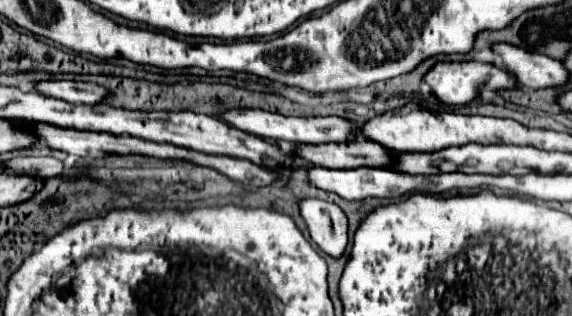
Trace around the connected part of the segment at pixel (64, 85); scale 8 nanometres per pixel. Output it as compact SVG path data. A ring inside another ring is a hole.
M57 80L57 82L39 82L35 86L37 92L47 94L51 98L59 98L71 104L99 104L103 102L109 92L99 86L99 84L91 84L91 82L73 82L73 80Z

